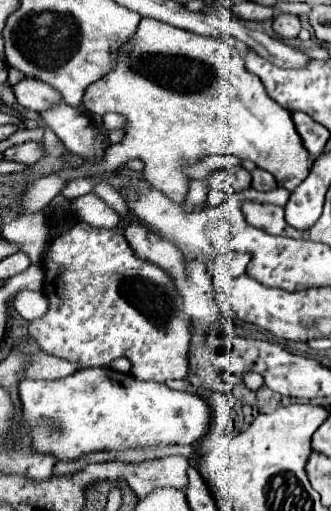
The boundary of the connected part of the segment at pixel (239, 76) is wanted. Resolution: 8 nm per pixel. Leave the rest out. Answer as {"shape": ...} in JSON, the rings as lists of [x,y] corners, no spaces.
{"shape":[[[153,18],[141,20],[135,38],[121,48],[117,68],[85,90],[85,108],[95,114],[123,114],[129,120],[123,142],[109,146],[103,162],[83,164],[75,170],[59,170],[35,180],[23,196],[25,214],[43,210],[47,202],[51,202],[51,198],[61,194],[69,180],[113,172],[113,168],[121,168],[129,160],[143,160],[145,180],[177,204],[183,204],[189,186],[189,178],[183,172],[185,166],[191,166],[205,156],[233,154],[243,160],[253,160],[259,168],[271,172],[279,186],[287,188],[289,192],[293,192],[307,178],[307,170],[311,166],[311,154],[307,154],[305,146],[301,144],[301,138],[291,120],[291,112],[269,98],[259,76],[245,70],[243,58],[233,40],[193,34],[189,30],[181,30]]]}

